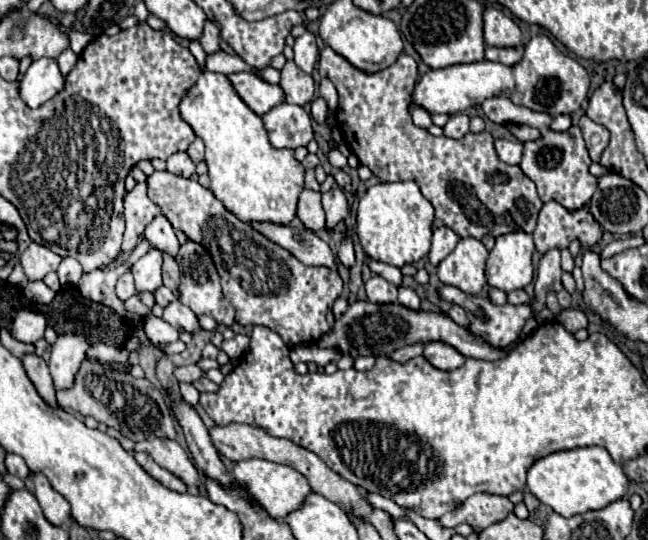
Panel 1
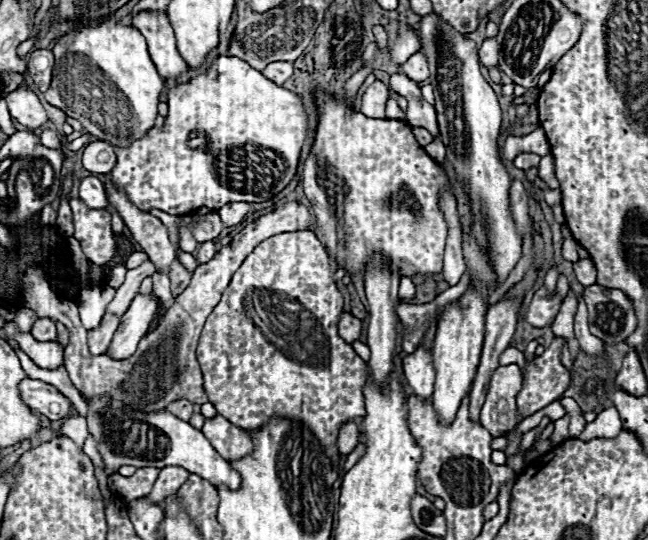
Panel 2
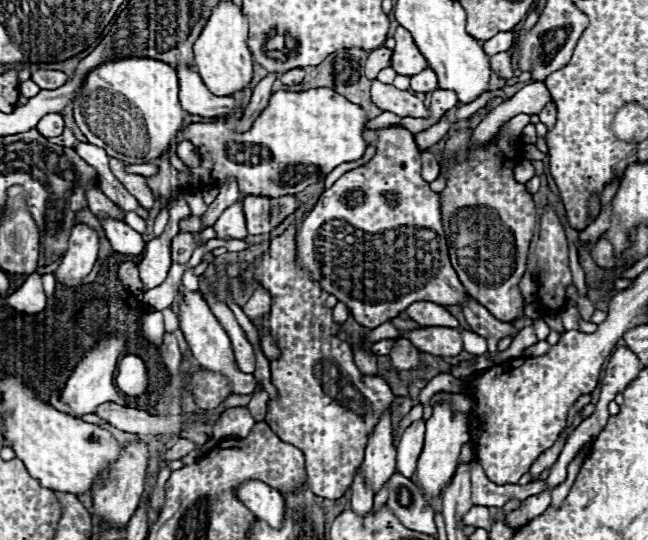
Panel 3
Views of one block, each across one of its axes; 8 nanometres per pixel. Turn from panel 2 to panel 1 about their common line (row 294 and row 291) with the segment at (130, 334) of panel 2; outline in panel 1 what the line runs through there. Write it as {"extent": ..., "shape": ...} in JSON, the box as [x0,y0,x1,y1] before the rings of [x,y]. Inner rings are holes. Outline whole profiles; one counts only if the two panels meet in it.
{"extent":[132,248,162,292],"shape":[[[150,248],[146,256],[142,256],[132,266],[132,276],[136,284],[136,292],[154,292],[162,286],[162,254],[156,248]]]}

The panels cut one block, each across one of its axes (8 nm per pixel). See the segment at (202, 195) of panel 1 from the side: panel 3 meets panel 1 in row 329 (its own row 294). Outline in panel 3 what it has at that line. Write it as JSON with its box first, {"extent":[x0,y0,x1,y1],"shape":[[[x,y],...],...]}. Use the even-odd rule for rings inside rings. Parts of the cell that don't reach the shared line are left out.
{"extent":[240,212,394,500],"shape":[[[308,212],[302,218],[298,218],[292,226],[288,226],[282,236],[274,238],[268,250],[256,256],[252,264],[248,264],[248,268],[240,276],[240,282],[244,290],[248,290],[254,284],[266,288],[272,296],[270,312],[260,320],[252,322],[258,332],[270,330],[270,336],[276,340],[276,346],[280,348],[280,356],[276,360],[270,360],[270,374],[272,374],[272,384],[276,386],[276,398],[268,400],[266,424],[272,428],[274,434],[278,434],[282,442],[292,444],[304,452],[306,474],[312,492],[322,498],[338,500],[350,488],[354,472],[364,460],[368,434],[380,420],[380,414],[394,404],[394,394],[380,376],[364,376],[356,368],[352,360],[352,346],[346,342],[344,326],[332,320],[332,308],[326,306],[326,298],[330,294],[324,292],[296,260],[298,254],[296,236],[306,216]]]}

